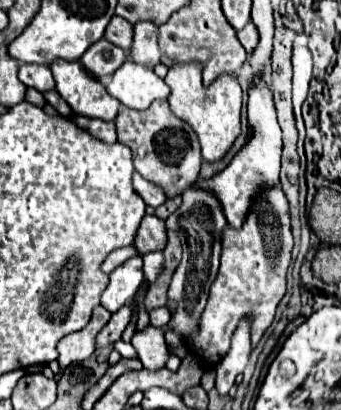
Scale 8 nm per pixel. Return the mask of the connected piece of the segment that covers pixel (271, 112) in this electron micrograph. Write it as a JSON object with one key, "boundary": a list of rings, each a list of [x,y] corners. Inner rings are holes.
{"boundary":[[[265,79],[251,83],[249,87],[249,123],[253,127],[251,139],[241,147],[241,151],[233,157],[233,161],[215,177],[203,179],[191,185],[191,189],[205,189],[213,193],[221,209],[225,211],[225,219],[229,225],[239,229],[245,221],[245,213],[249,207],[249,201],[253,201],[253,193],[259,193],[261,189],[269,185],[279,185],[279,165],[281,165],[281,129],[275,115],[273,95],[265,85]]]}

